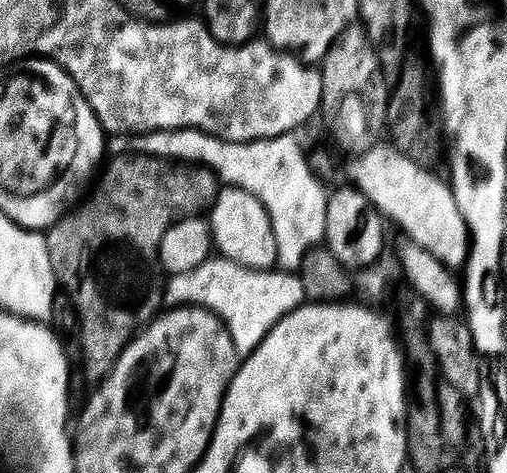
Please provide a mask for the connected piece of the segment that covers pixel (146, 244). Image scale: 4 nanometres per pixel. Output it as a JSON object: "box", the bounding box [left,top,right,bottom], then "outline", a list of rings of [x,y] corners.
{"box":[47,155,219,367],"outline":[[[119,155],[110,158],[108,163],[92,188],[93,196],[91,191],[80,206],[70,210],[64,219],[59,220],[47,232],[57,282],[64,294],[66,291],[73,298],[73,307],[81,318],[83,363],[93,363],[93,367],[116,363],[126,345],[157,318],[163,307],[159,283],[157,287],[163,237],[184,219],[204,216],[217,202],[219,194],[218,176],[208,167],[178,163],[154,155]]]}

